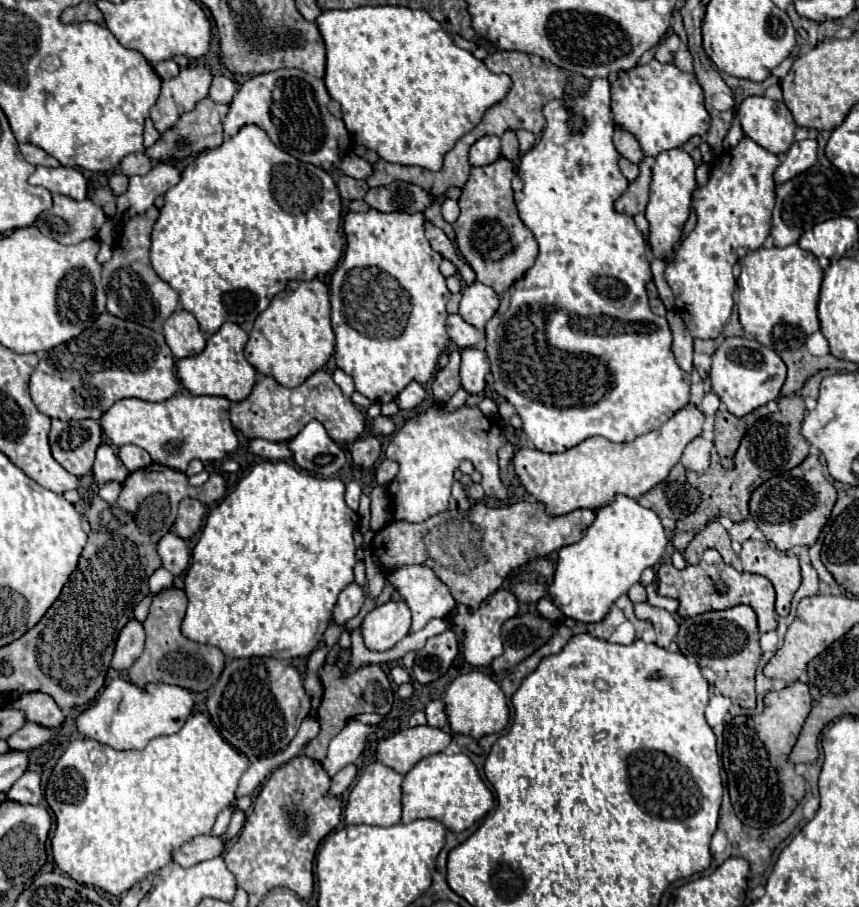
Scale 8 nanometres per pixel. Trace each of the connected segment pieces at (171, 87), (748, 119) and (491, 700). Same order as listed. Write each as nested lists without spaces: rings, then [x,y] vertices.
[[[201,64],[181,68],[175,78],[163,80],[161,94],[151,108],[151,120],[155,128],[163,134],[179,120],[183,112],[193,110],[195,104],[209,94],[211,80],[213,74],[209,66]]]
[[[749,96],[739,104],[737,118],[741,122],[745,136],[749,136],[753,142],[763,146],[765,150],[769,150],[773,154],[781,154],[781,152],[787,152],[791,148],[793,132],[795,132],[797,124],[793,120],[793,114],[789,112],[789,108],[783,102],[769,100],[767,96]]]
[[[477,670],[457,676],[451,682],[451,686],[445,690],[443,704],[447,712],[447,722],[453,734],[483,738],[487,734],[501,732],[509,722],[509,708],[507,708],[503,690],[487,674],[477,672]]]

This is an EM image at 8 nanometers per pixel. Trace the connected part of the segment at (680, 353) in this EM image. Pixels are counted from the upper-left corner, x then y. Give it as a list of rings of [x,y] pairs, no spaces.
[[[669,312],[667,320],[669,320],[671,332],[673,332],[673,346],[671,348],[673,348],[675,360],[681,370],[691,372],[693,370],[693,336],[689,334],[687,326],[683,324],[683,320],[675,312]]]

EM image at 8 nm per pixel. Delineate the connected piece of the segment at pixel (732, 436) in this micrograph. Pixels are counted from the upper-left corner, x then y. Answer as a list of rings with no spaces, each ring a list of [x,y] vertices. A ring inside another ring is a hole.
[[[761,406],[759,410],[755,410],[743,418],[729,414],[725,408],[719,408],[715,412],[715,448],[721,458],[721,466],[733,468],[733,454],[735,454],[741,438],[745,436],[747,428],[751,428],[757,422],[757,418],[761,418],[765,414],[767,414],[765,406]]]

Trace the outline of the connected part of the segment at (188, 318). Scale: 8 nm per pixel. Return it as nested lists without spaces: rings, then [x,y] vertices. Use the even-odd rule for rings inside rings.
[[[179,310],[169,316],[169,320],[165,320],[163,334],[177,360],[195,356],[205,348],[205,334],[199,330],[199,324],[191,312]]]

